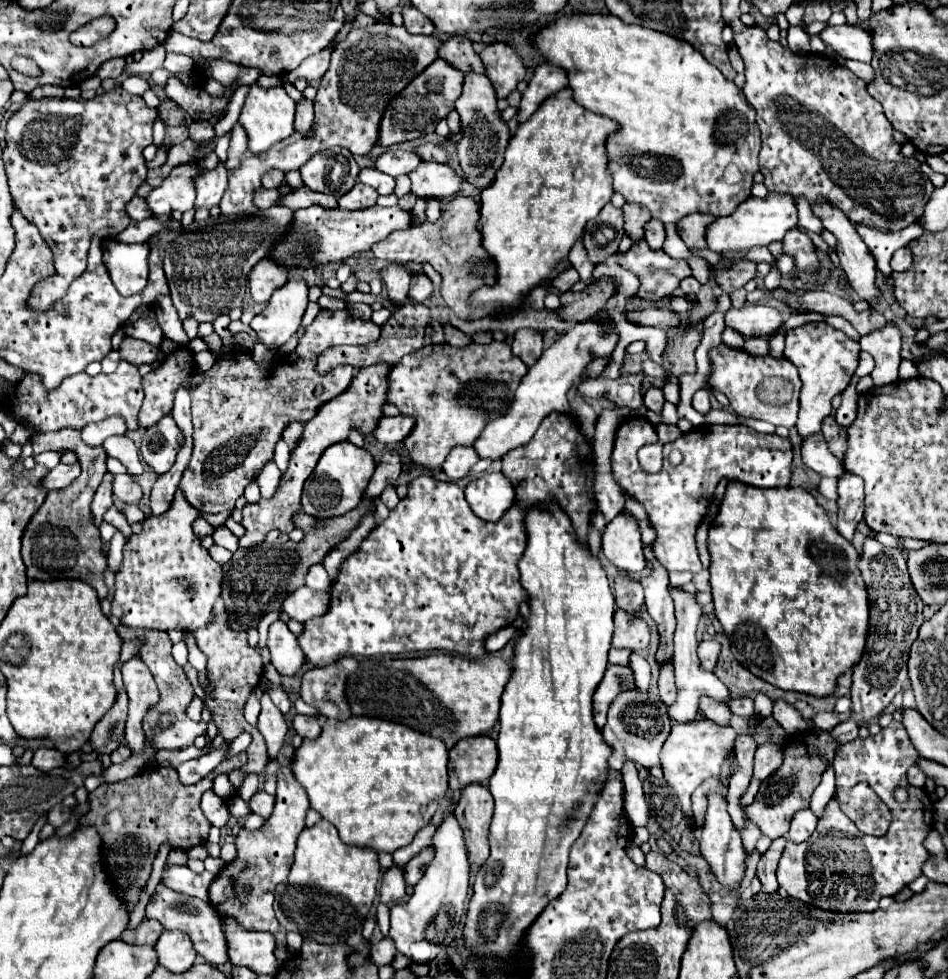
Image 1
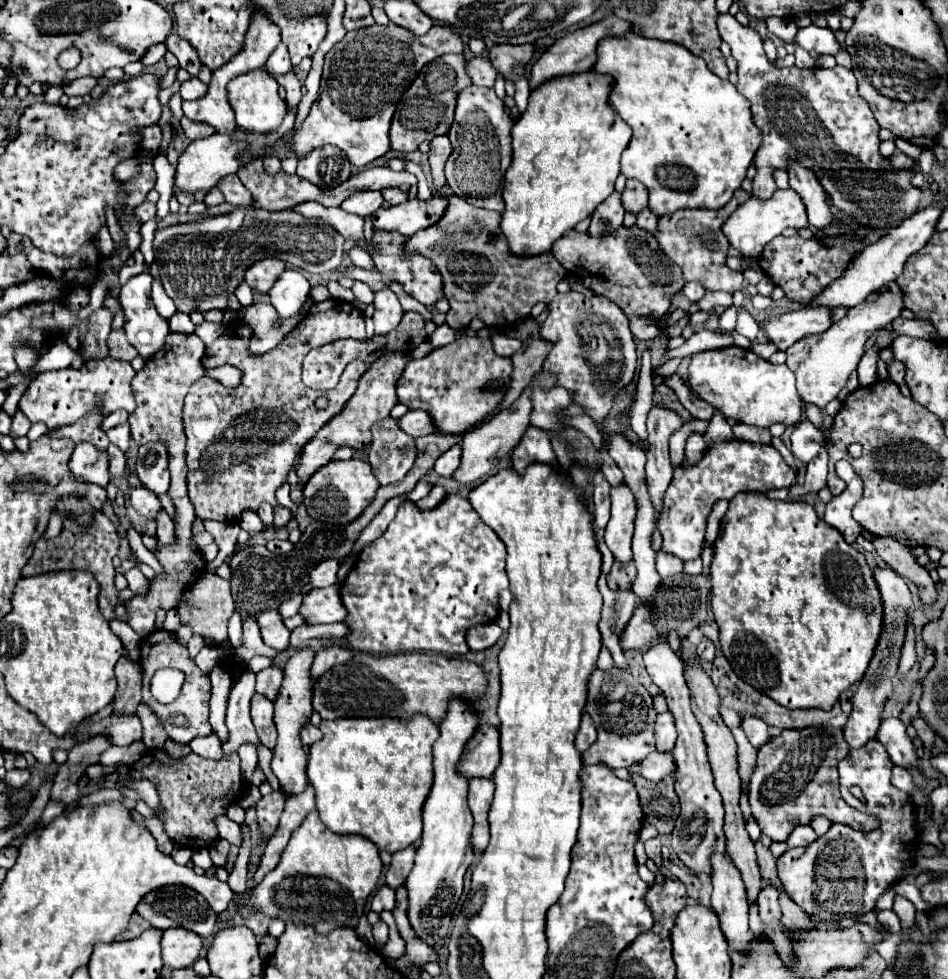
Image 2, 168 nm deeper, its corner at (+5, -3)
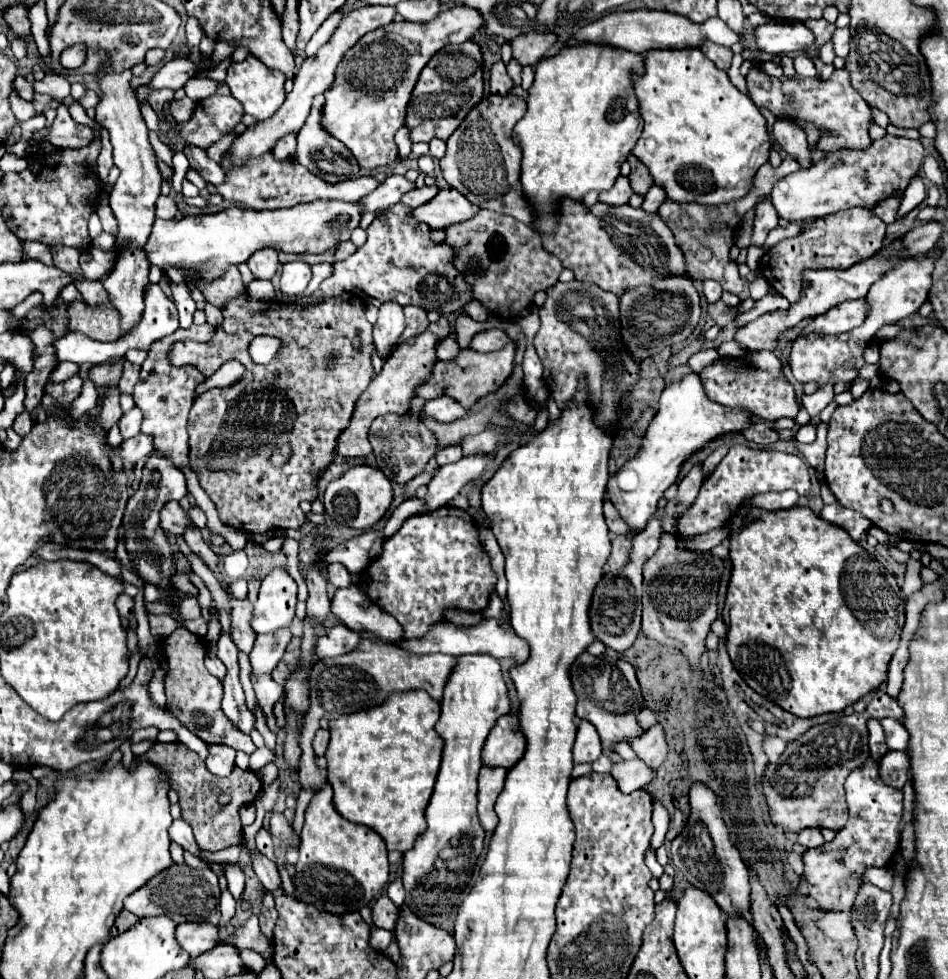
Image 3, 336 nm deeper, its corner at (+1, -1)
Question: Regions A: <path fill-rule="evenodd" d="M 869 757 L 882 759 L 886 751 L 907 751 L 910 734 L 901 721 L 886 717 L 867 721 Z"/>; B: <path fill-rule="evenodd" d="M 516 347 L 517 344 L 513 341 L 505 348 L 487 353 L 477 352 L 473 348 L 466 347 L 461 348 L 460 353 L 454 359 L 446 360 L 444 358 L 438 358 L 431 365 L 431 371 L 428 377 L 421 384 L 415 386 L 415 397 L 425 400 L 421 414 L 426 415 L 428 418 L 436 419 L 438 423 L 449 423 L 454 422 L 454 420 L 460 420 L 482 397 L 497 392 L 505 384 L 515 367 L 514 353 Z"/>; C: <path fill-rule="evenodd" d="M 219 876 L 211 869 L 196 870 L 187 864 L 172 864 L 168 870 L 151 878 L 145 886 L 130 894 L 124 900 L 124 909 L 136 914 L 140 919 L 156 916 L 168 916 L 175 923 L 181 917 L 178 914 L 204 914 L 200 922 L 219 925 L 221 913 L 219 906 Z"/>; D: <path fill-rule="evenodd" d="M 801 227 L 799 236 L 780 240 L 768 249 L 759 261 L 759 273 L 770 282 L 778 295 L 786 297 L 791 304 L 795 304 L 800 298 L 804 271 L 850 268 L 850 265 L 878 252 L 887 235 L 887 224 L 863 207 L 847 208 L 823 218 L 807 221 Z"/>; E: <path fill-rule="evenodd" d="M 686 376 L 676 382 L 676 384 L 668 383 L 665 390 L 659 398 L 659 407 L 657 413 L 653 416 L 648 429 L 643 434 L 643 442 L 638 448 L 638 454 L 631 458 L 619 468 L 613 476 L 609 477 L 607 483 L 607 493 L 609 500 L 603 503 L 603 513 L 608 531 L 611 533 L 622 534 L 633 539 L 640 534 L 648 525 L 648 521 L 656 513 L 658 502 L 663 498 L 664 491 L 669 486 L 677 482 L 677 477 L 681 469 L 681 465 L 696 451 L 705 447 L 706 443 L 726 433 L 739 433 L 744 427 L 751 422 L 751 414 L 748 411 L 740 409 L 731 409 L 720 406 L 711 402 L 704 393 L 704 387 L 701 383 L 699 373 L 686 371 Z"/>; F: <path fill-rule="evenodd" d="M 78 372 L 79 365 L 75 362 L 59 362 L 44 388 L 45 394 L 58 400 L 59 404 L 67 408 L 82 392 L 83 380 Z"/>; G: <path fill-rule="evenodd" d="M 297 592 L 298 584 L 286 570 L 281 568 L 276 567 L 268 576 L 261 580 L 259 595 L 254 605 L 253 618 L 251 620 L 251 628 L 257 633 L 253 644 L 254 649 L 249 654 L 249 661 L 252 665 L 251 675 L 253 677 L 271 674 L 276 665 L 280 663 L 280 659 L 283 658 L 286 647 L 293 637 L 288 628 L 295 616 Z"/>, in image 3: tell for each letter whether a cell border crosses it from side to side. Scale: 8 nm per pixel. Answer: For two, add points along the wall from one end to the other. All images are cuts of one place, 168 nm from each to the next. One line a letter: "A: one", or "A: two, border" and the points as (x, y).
A: two, border (880, 720), (879, 723), (884, 732), (884, 741), (888, 750)
B: two, border (425, 401), (446, 396), (453, 399), (466, 411)
C: one
D: one
E: two, border (609, 499), (626, 525), (626, 534)
F: two, border (77, 374), (74, 373), (63, 381), (49, 381)
G: two, border (287, 629), (281, 628), (257, 634)

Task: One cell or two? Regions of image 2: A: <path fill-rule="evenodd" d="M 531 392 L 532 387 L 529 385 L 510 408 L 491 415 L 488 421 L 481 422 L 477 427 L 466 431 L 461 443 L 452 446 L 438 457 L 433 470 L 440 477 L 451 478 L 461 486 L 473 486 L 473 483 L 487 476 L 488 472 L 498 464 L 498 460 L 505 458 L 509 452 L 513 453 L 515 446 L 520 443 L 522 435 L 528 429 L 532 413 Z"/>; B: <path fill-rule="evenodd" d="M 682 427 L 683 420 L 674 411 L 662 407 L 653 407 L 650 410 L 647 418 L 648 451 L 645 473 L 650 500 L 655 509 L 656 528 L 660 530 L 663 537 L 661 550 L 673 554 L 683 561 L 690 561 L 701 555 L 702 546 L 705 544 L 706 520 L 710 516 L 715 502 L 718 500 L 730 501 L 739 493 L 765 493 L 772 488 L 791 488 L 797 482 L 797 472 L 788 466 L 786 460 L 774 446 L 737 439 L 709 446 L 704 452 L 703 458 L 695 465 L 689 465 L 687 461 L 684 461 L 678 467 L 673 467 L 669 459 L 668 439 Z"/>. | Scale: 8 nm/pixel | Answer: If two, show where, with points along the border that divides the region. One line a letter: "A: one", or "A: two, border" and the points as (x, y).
A: two, border (459, 444), (460, 461), (449, 477)
B: two, border (673, 467), (672, 477), (665, 490), (662, 508), (656, 522)

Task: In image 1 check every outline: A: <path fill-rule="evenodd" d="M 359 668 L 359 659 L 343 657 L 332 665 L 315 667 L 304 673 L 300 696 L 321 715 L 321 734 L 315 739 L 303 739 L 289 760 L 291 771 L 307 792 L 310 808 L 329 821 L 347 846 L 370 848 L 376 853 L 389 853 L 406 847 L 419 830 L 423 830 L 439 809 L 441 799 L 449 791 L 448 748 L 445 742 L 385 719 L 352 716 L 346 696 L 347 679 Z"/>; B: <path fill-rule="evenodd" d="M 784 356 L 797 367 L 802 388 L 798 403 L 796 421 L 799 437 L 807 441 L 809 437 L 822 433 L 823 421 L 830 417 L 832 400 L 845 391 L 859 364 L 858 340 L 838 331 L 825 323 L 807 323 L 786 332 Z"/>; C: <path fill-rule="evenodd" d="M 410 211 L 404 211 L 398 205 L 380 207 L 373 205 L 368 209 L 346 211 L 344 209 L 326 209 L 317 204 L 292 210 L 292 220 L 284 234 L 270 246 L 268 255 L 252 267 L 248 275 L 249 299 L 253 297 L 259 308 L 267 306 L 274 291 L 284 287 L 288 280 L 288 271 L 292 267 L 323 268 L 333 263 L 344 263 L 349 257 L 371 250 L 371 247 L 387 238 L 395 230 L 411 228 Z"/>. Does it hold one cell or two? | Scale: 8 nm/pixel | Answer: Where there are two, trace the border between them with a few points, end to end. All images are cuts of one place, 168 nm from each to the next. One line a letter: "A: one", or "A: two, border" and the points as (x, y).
A: two, border (351, 715), (343, 720), (323, 719)
B: one
C: two, border (264, 257), (282, 266), (287, 272)

